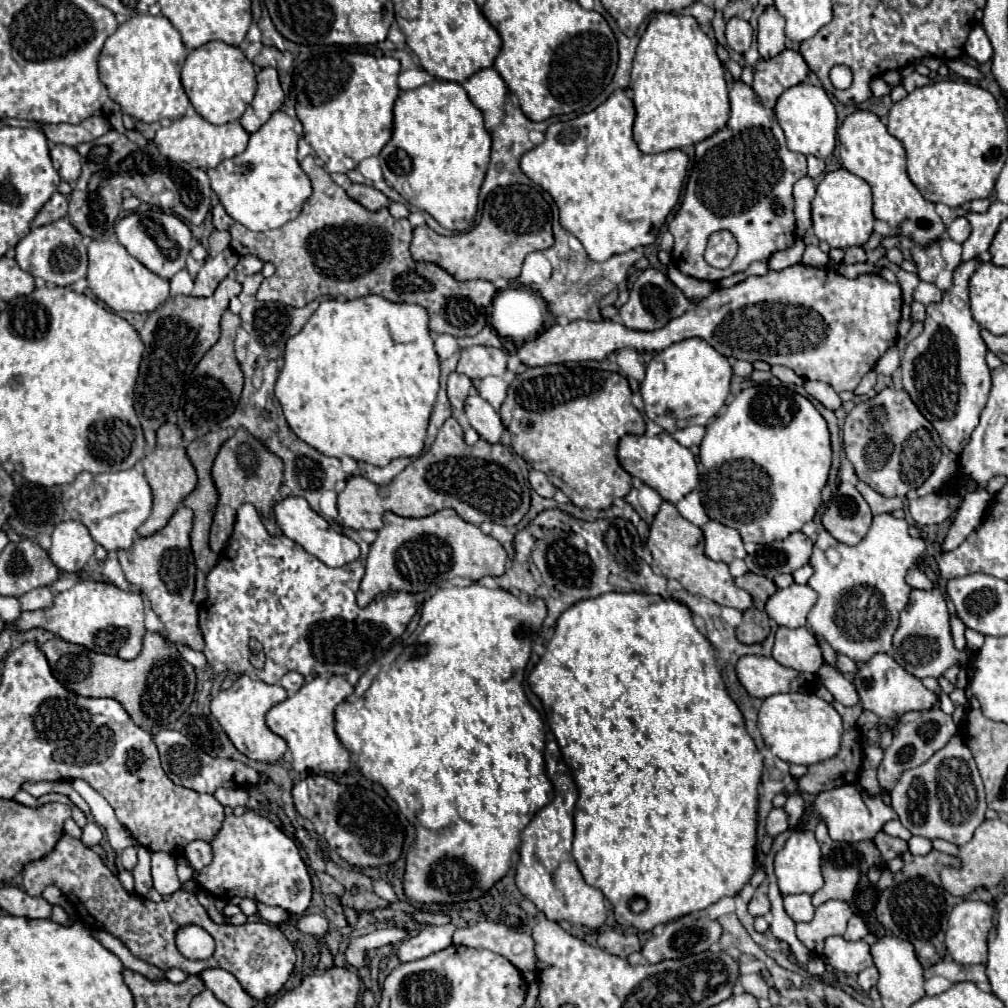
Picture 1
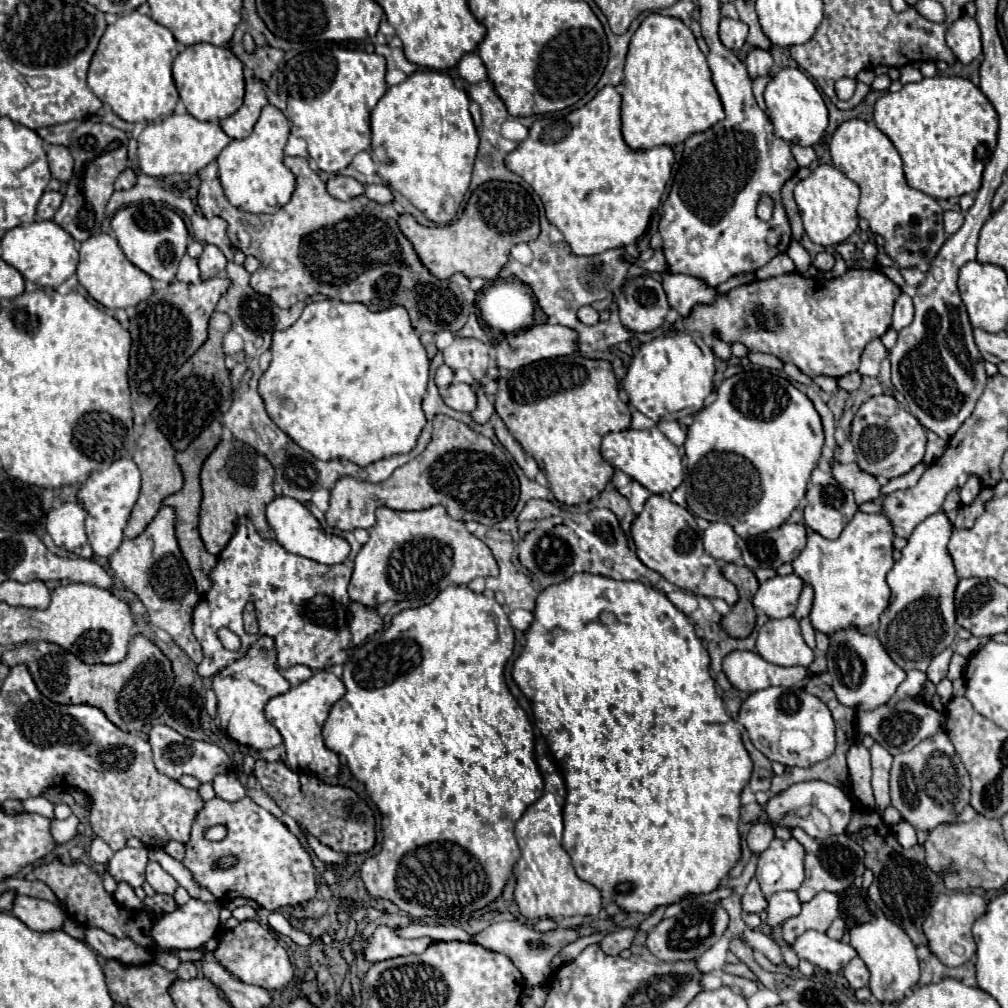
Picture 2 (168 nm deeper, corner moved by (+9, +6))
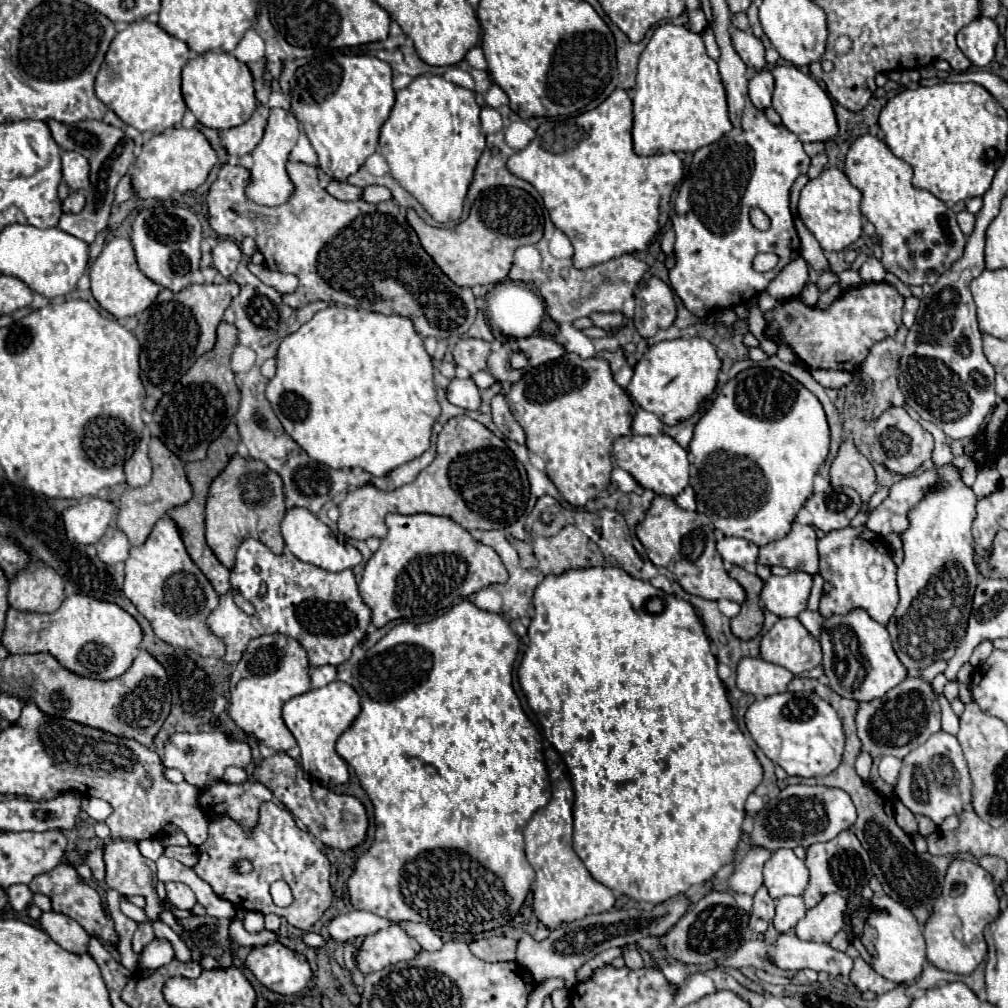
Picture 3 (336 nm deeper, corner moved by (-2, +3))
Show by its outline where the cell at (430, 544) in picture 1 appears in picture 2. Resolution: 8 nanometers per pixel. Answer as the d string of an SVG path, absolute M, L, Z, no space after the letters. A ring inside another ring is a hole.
M442 505L424 511L378 507L370 539L356 555L348 595L352 601L368 607L382 605L390 599L426 605L448 585L466 585L474 577L488 575L498 575L498 565L490 547L472 535L462 521L452 519Z

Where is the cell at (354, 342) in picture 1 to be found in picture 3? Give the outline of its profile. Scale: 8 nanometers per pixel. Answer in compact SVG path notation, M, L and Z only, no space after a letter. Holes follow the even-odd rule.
M331 304L329 308L317 312L309 322L305 322L297 332L289 334L283 338L279 350L277 350L277 374L273 380L269 380L267 390L265 390L267 400L271 402L271 408L275 410L275 416L283 424L285 432L317 462L327 464L331 468L353 468L359 466L365 472L373 476L385 476L391 470L399 468L405 462L415 460L429 448L431 440L431 428L441 414L439 402L435 398L435 386L433 386L433 362L431 356L423 348L423 338L415 332L413 322L403 316L385 316L385 314L375 314L375 312L365 312L365 310L353 310L347 306L335 306Z

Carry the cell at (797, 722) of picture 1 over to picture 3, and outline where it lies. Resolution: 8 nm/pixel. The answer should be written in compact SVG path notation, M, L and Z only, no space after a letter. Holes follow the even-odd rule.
M783 692L767 698L757 698L745 712L745 724L763 754L773 764L779 764L789 776L827 776L841 762L845 746L841 720L837 712L817 694Z

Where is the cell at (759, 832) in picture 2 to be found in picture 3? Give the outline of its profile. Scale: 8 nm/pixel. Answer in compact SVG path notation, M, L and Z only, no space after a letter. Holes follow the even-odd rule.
M757 846L747 852L743 862L729 876L729 884L723 888L733 896L753 896L763 884L763 864L769 860L769 850Z

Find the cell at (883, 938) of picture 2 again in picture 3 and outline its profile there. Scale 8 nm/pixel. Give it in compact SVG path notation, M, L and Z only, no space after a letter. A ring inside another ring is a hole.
M887 894L873 896L871 898L871 908L873 908L873 914L869 916L869 924L877 930L875 954L869 954L859 938L853 940L853 946L857 948L861 958L875 972L885 976L887 980L893 980L897 984L913 982L921 974L921 968L925 964L925 940L923 940L919 924L915 922L915 916L911 914L911 910L907 910L907 906L903 906L901 902L895 902Z

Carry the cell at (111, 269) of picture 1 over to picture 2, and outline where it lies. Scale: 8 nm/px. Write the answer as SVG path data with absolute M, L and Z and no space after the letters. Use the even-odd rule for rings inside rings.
M108 233L92 235L84 243L80 243L80 263L76 275L88 295L106 309L128 309L152 295L152 277L132 265L124 257L118 241Z

